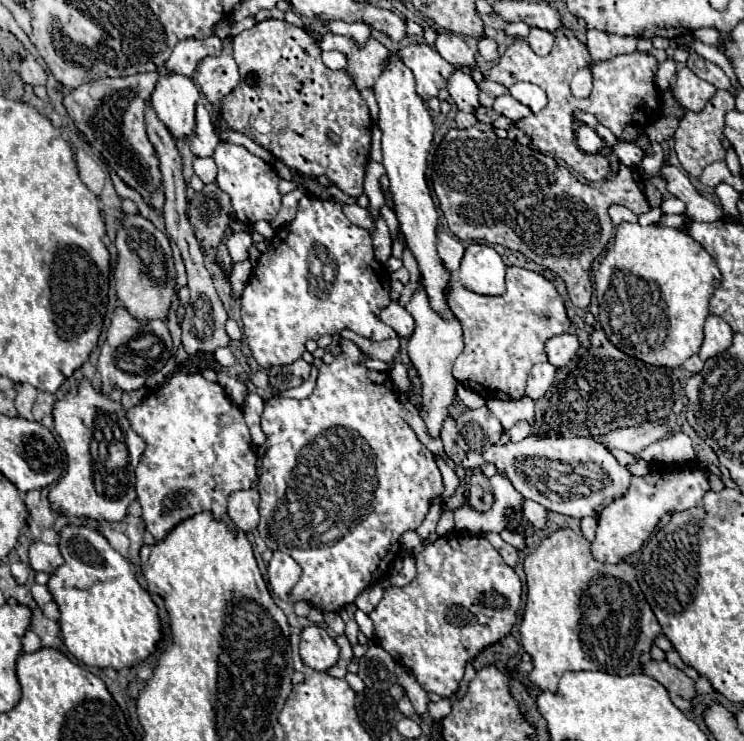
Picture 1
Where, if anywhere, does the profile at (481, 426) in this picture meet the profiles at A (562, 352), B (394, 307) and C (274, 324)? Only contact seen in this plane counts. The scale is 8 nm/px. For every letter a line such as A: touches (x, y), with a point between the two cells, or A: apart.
A: apart
B: apart
C: apart

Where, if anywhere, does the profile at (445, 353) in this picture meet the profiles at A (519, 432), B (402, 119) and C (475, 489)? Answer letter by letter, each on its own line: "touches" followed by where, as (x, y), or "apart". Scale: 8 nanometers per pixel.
A: apart
B: touches (430, 305)
C: apart

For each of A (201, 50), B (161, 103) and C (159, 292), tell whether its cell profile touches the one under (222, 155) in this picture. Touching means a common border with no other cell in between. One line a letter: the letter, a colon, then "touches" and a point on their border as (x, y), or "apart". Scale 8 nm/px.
A: apart
B: apart
C: apart

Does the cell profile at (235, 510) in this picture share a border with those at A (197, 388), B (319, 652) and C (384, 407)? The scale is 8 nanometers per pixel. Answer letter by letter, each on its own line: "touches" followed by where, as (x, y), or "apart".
A: touches (231, 494)
B: apart
C: touches (258, 509)

